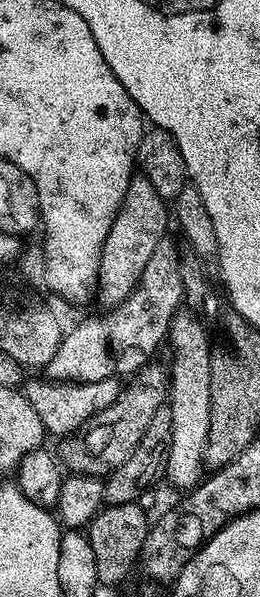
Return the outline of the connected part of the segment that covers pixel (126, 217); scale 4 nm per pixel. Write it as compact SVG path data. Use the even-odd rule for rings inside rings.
M132 177L126 188L126 196L110 224L110 232L106 232L100 253L94 298L96 294L104 308L121 306L132 295L146 272L146 263L150 261L150 256L154 256L154 248L158 248L158 240L169 233L168 222L170 226L170 210L166 199L158 196L158 192L154 192L144 177Z

